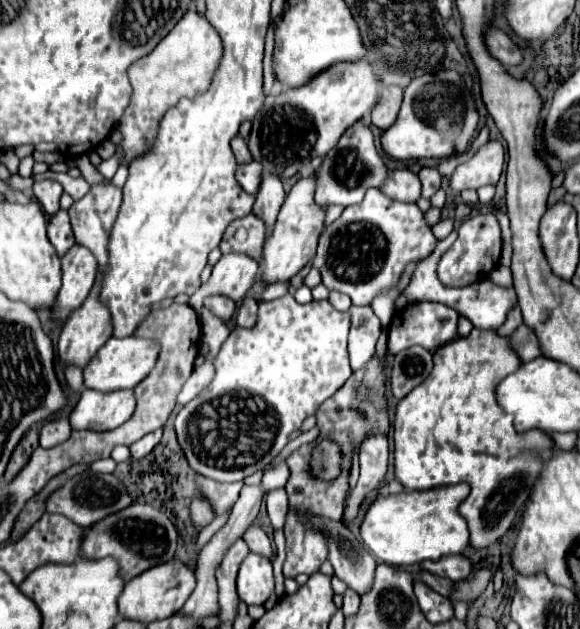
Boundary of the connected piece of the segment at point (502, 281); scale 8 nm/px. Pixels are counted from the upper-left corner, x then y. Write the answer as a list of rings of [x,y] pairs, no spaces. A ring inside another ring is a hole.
[[[498,265],[498,267],[496,267],[488,277],[490,277],[494,283],[498,283],[498,285],[506,287],[513,285],[512,273],[509,267]]]

